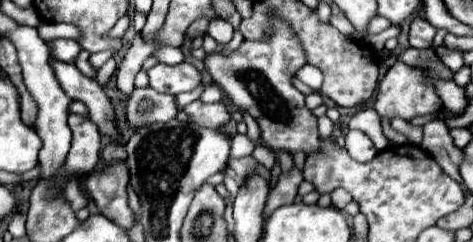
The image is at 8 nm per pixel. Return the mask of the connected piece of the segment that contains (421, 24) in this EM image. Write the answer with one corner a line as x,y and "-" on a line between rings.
414,18
410,24
410,46
412,48
432,48
436,28
426,24
424,18

